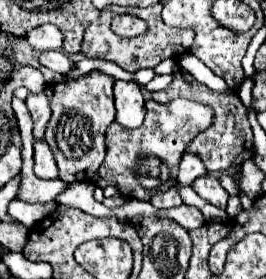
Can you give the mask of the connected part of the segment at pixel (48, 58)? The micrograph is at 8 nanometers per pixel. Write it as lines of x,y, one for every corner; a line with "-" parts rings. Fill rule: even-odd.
57,50
55,52
43,52
43,54
39,54
39,62
43,66
55,70
55,72
61,72
61,74
67,74
67,72
71,72
75,68
75,62
69,60
63,52
57,52

